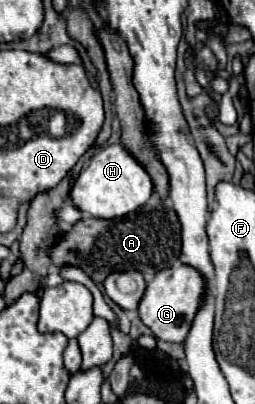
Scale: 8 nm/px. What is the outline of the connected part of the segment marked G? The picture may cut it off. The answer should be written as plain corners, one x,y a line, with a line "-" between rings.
176,261
169,269
161,270
161,273
155,275
153,281
147,283
145,297
141,299
141,305
139,305
139,317
153,331
157,339
163,339
169,343
183,343
191,331
197,311
203,305
205,287
207,287
207,281
201,271

